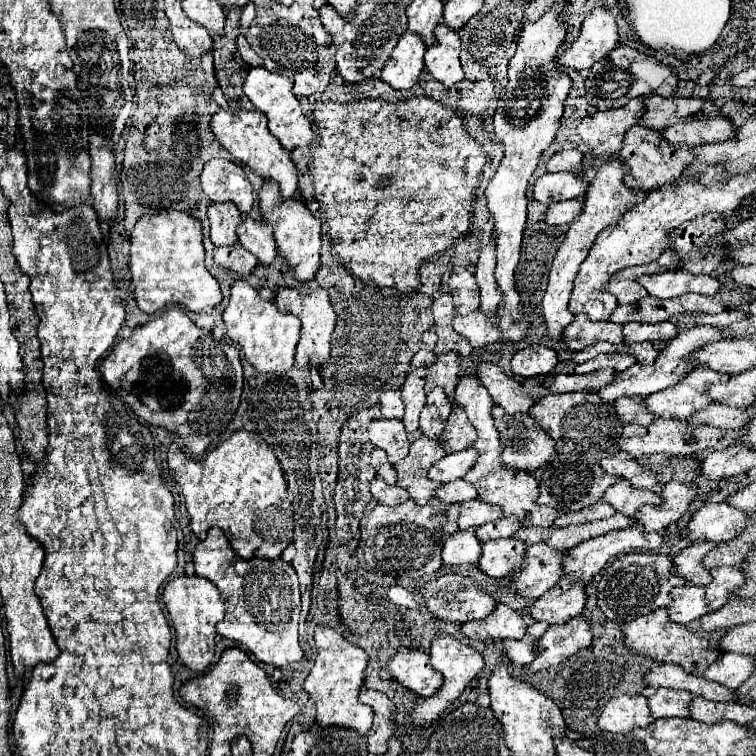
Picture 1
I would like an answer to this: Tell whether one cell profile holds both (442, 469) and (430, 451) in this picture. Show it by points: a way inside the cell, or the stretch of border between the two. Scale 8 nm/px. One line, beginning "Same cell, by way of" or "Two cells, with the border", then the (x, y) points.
Two cells, with the border (439, 482), (431, 480), (426, 473), (438, 459), (443, 458), (448, 453)

